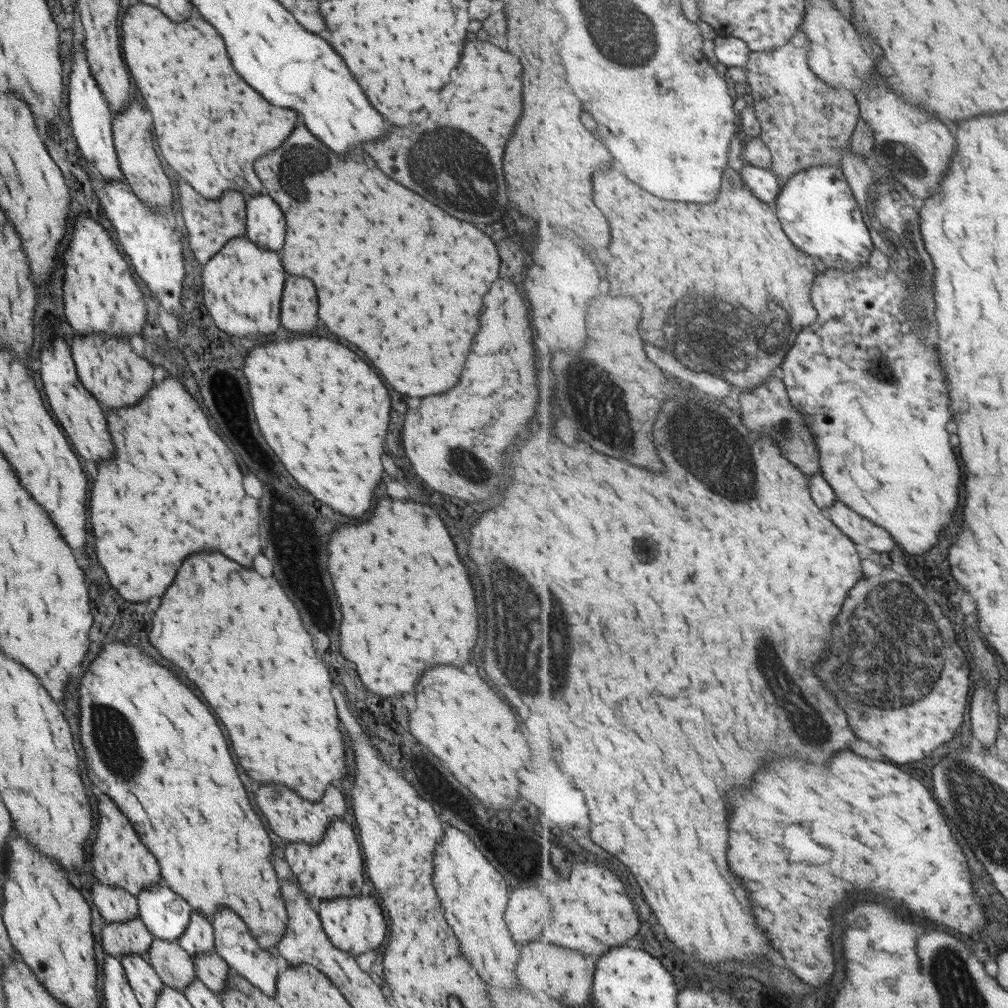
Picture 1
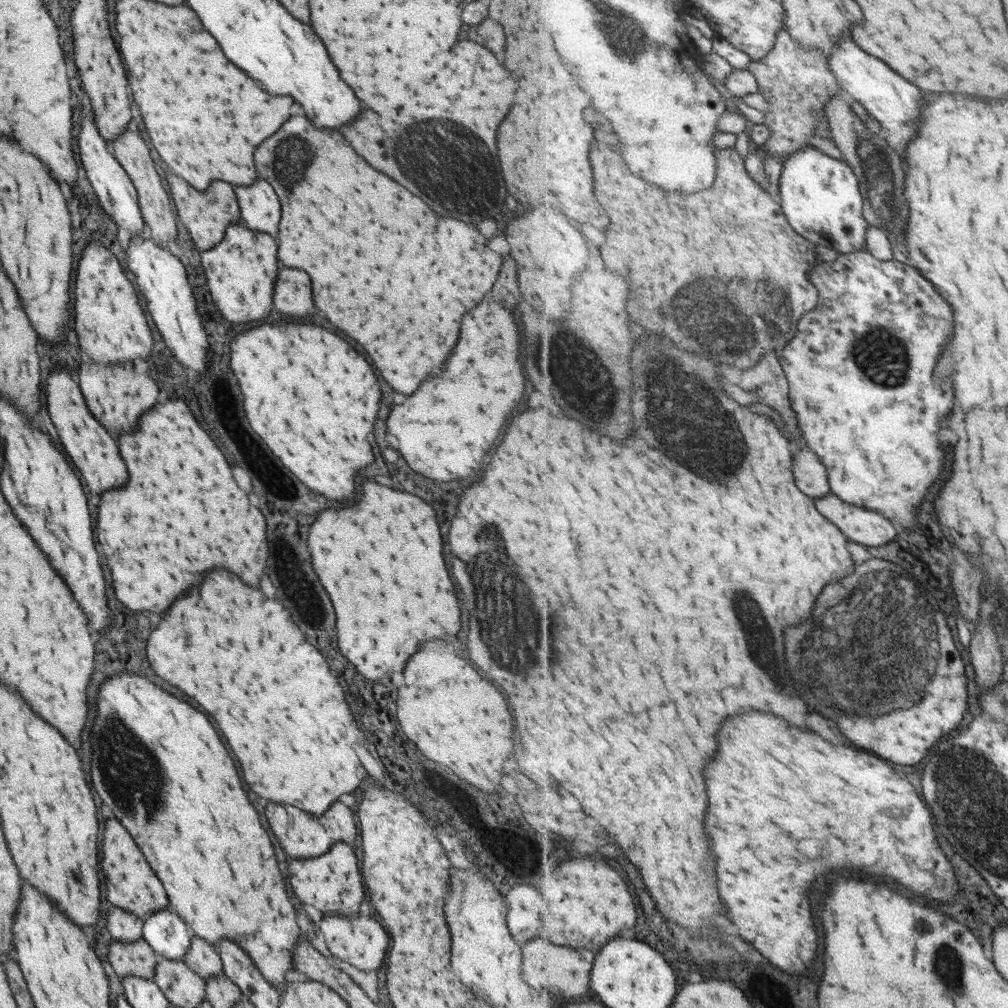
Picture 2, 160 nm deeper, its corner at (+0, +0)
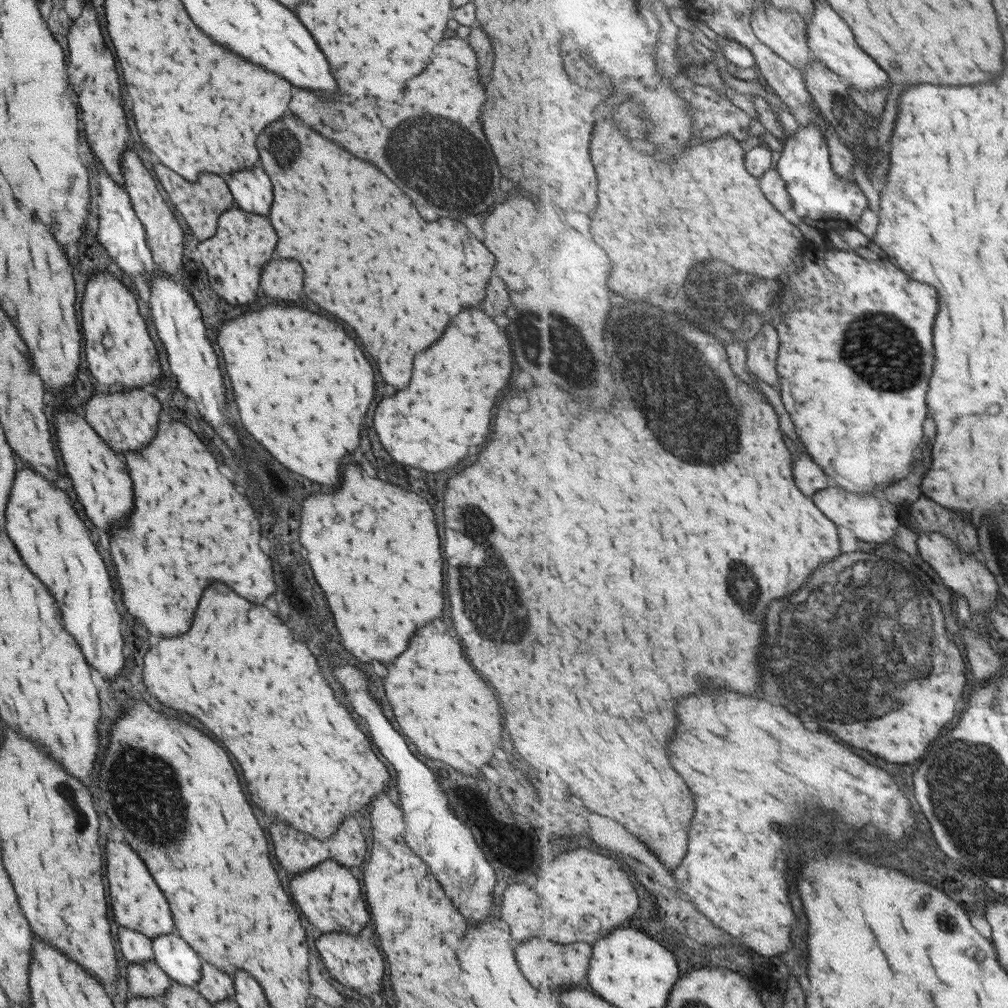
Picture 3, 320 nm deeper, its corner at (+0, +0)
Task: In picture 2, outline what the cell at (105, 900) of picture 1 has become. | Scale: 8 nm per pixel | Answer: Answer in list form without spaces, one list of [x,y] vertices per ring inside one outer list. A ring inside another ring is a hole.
[[[112,906],[107,911],[106,928],[112,940],[134,942],[134,940],[142,938],[142,924],[143,919],[116,906]]]

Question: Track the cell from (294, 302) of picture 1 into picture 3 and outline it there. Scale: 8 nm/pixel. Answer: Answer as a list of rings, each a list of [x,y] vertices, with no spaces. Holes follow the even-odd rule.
[[[267,260],[261,270],[261,290],[281,302],[295,302],[301,292],[303,272],[295,260]]]

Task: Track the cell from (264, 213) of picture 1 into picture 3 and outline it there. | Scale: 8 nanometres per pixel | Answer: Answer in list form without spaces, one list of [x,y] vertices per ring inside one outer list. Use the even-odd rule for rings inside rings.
[[[261,168],[232,172],[225,181],[235,206],[248,213],[267,216],[271,204],[271,182]]]

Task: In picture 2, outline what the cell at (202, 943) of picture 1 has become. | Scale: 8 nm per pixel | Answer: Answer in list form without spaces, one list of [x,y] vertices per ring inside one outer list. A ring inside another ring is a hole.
[[[195,935],[191,937],[183,962],[204,981],[216,974],[222,974],[222,962],[218,952],[208,942]]]

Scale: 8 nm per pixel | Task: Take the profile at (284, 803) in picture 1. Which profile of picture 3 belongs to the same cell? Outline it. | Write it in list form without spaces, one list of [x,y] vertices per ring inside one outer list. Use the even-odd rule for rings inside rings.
[[[345,818],[341,822],[341,828],[332,834],[327,840],[317,840],[312,836],[305,836],[303,832],[293,832],[285,824],[273,824],[269,828],[269,840],[273,844],[273,852],[281,868],[289,874],[299,874],[311,869],[324,860],[334,860],[341,866],[355,870],[365,860],[365,838],[361,834],[361,828],[353,818]]]

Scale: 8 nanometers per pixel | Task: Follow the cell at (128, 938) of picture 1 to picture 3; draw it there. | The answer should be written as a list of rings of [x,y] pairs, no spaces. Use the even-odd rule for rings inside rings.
[[[153,960],[128,963],[125,972],[128,995],[142,996],[143,998],[150,996],[160,1000],[172,983],[170,978]]]

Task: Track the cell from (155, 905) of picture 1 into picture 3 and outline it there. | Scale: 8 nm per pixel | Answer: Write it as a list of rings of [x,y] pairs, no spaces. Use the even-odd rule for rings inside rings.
[[[173,930],[151,938],[154,963],[181,986],[196,988],[201,976],[200,958]]]

